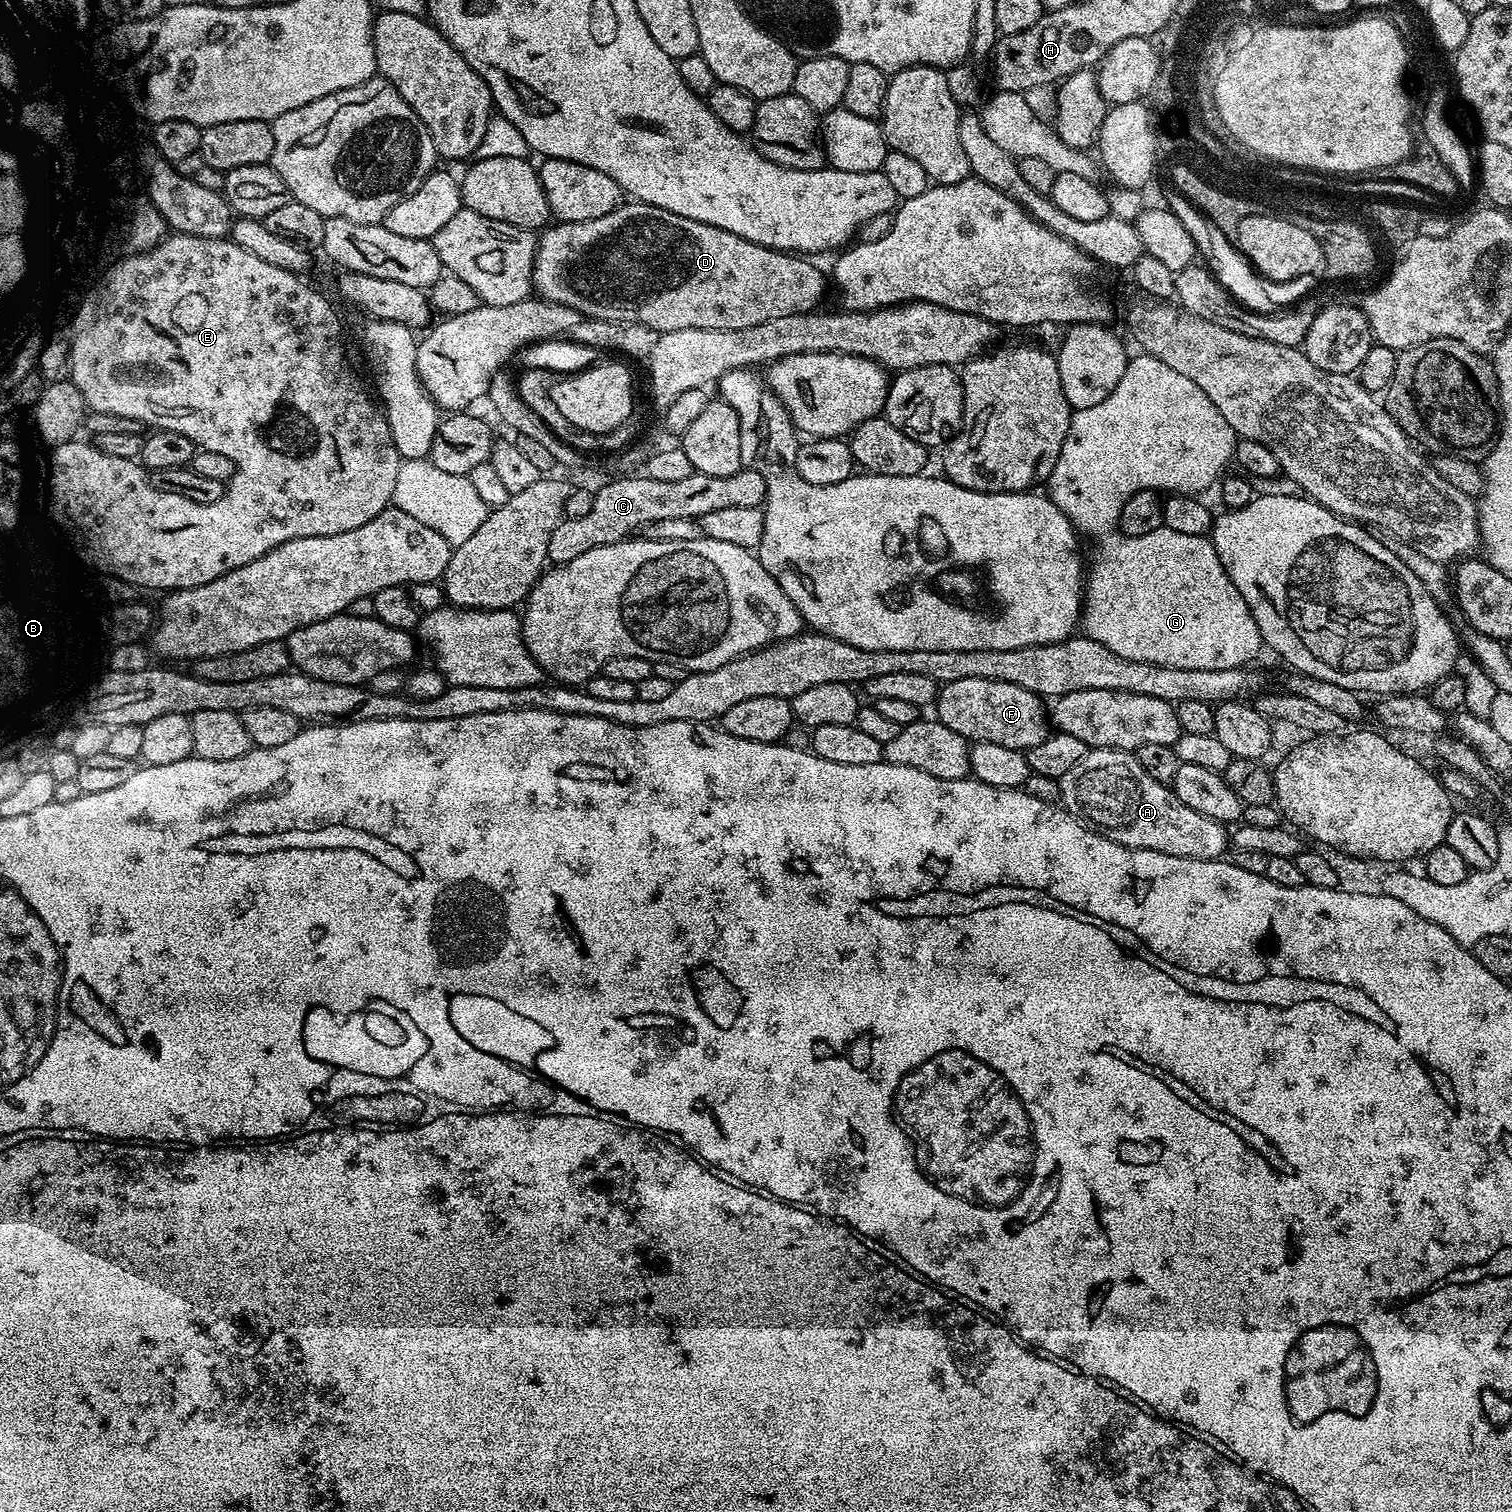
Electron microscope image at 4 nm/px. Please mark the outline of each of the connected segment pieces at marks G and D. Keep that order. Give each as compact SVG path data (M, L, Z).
M1147 354L1132 356L1128 361L1128 371L1122 374L1118 385L1111 391L1109 398L1102 398L1098 406L1090 409L1078 409L1072 413L1070 430L1066 434L1066 442L1062 442L1062 454L1058 454L1058 462L1046 481L1046 495L1052 500L1054 506L1066 516L1072 527L1081 537L1089 536L1096 543L1096 549L1092 552L1092 564L1086 568L1086 583L1084 585L1084 602L1082 605L1082 632L1094 642L1102 642L1106 650L1114 650L1122 658L1130 658L1130 662L1150 662L1154 666L1170 666L1178 670L1230 670L1251 665L1251 660L1262 649L1258 622L1254 622L1254 614L1250 614L1250 606L1246 606L1246 598L1238 594L1238 586L1230 582L1218 554L1214 550L1211 539L1208 536L1176 533L1166 527L1158 527L1141 536L1126 536L1120 528L1120 515L1124 512L1124 503L1136 492L1142 489L1155 489L1156 484L1166 490L1165 493L1175 495L1199 495L1200 491L1215 482L1225 471L1224 466L1233 459L1238 439L1236 432L1230 426L1226 418L1219 413L1218 408L1210 398L1206 397L1201 389L1190 378L1183 377L1178 370L1173 370L1161 359Z
M624 202L620 207L610 210L610 214L602 214L602 218L590 218L586 222L556 222L551 226L545 227L539 233L538 245L536 247L536 268L532 272L532 286L535 295L542 300L550 302L562 302L562 306L570 306L574 310L580 312L581 317L589 320L613 320L614 322L638 322L642 326L646 326L656 333L673 332L674 330L746 330L746 326L758 326L762 322L770 322L770 318L786 318L790 314L798 314L799 312L814 312L821 307L820 299L824 296L824 280L826 284L826 276L819 272L814 265L811 264L811 259L805 258L800 254L790 252L779 252L777 248L767 248L761 244L755 244L749 240L742 239L738 234L734 234L730 230L722 230L718 226L710 226L706 222L698 222L694 218L682 218L682 214L674 214L670 210L662 210L658 206L650 206L649 204L641 204L639 202Z

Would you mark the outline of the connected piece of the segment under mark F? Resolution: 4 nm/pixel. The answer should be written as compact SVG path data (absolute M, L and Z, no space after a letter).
M958 678L943 685L934 701L935 719L940 720L954 734L962 734L970 742L995 742L997 746L1010 746L1027 750L1038 746L1050 735L1050 716L1045 701L1014 682L998 682L986 678Z

